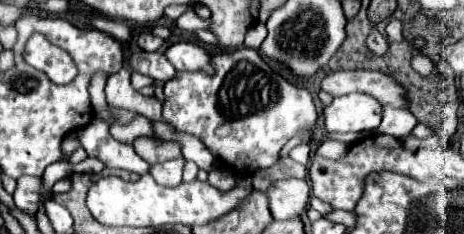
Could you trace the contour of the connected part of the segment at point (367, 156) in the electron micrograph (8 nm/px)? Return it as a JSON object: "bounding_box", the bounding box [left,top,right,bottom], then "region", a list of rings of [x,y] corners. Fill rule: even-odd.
{"bounding_box":[310,135,414,211],"region":[[[368,135],[354,145],[350,145],[350,153],[346,153],[346,161],[318,161],[318,155],[312,157],[312,167],[310,167],[310,183],[312,183],[312,193],[332,205],[332,209],[344,209],[352,211],[362,195],[362,185],[364,177],[372,171],[392,171],[392,173],[402,173],[410,175],[414,165],[414,157],[410,151],[402,149],[398,145],[398,139],[390,135]]]}

